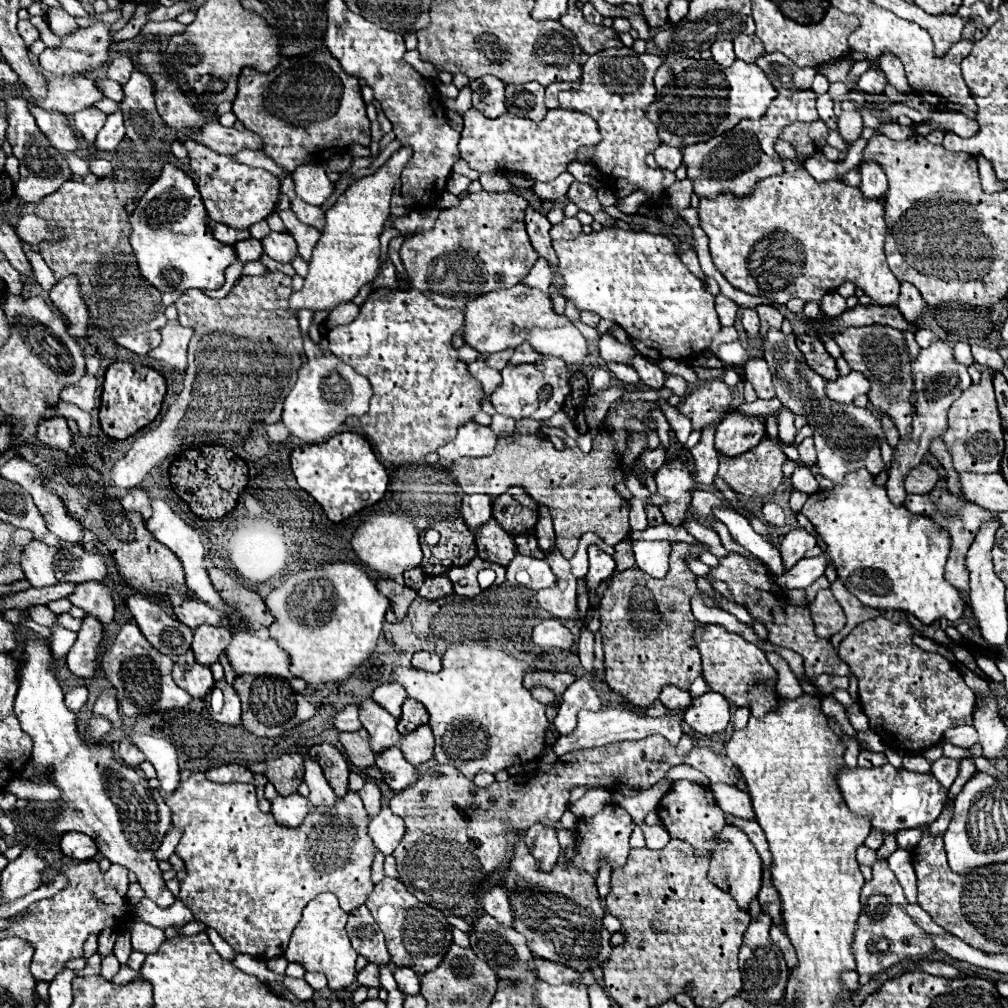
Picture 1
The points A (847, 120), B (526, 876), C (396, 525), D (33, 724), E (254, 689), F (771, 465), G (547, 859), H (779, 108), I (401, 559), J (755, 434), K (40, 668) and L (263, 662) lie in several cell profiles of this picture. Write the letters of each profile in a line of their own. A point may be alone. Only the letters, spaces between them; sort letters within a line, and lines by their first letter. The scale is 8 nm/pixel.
A
B
C I
D K
E
F
G
H
J
L

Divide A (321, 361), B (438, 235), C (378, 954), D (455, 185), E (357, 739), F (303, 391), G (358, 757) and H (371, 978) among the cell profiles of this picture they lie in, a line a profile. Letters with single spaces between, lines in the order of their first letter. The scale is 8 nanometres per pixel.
A F
B
C
D
E G
H

